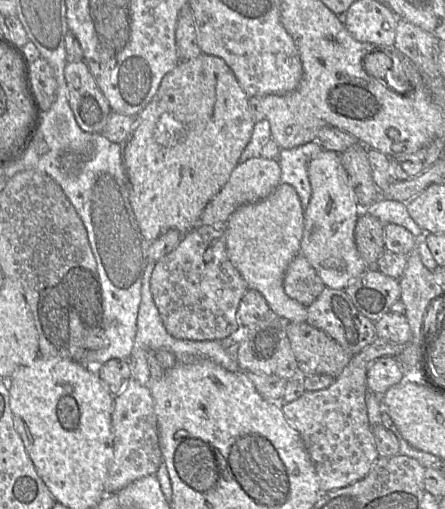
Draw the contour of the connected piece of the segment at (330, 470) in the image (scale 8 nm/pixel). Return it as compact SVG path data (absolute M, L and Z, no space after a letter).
M376 337L326 389L305 391L297 400L282 403L286 419L298 430L316 468L323 493L346 487L364 478L379 458L368 420L366 393L369 366L382 357L398 357L406 345Z

